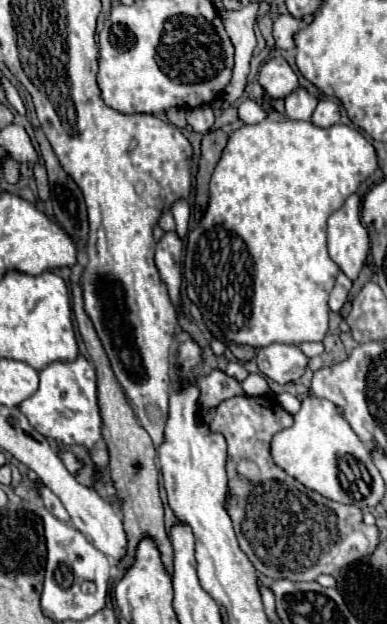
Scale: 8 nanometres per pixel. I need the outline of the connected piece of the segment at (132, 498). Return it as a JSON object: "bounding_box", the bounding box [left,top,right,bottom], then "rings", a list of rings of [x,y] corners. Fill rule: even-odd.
{"bounding_box":[72,285,172,571],"rings":[[[72,285],[72,297],[74,297],[74,317],[78,323],[78,331],[82,335],[82,341],[86,345],[86,351],[96,367],[96,381],[98,381],[98,407],[100,407],[100,417],[102,417],[102,439],[104,445],[108,449],[108,473],[110,473],[110,481],[116,489],[116,497],[120,499],[120,513],[122,513],[122,523],[124,523],[124,531],[126,531],[126,539],[128,539],[128,551],[132,553],[134,559],[134,547],[138,543],[138,539],[142,539],[144,535],[150,535],[156,539],[160,551],[162,551],[162,561],[166,563],[166,569],[172,571],[172,545],[168,541],[166,529],[164,529],[164,511],[162,511],[162,501],[160,501],[160,493],[158,493],[158,471],[156,471],[156,463],[154,463],[154,445],[150,435],[146,435],[146,431],[140,427],[140,423],[136,421],[136,415],[130,407],[130,403],[126,401],[120,383],[114,379],[110,361],[104,353],[104,347],[84,311],[84,303],[82,303],[82,289],[80,285]]]}

